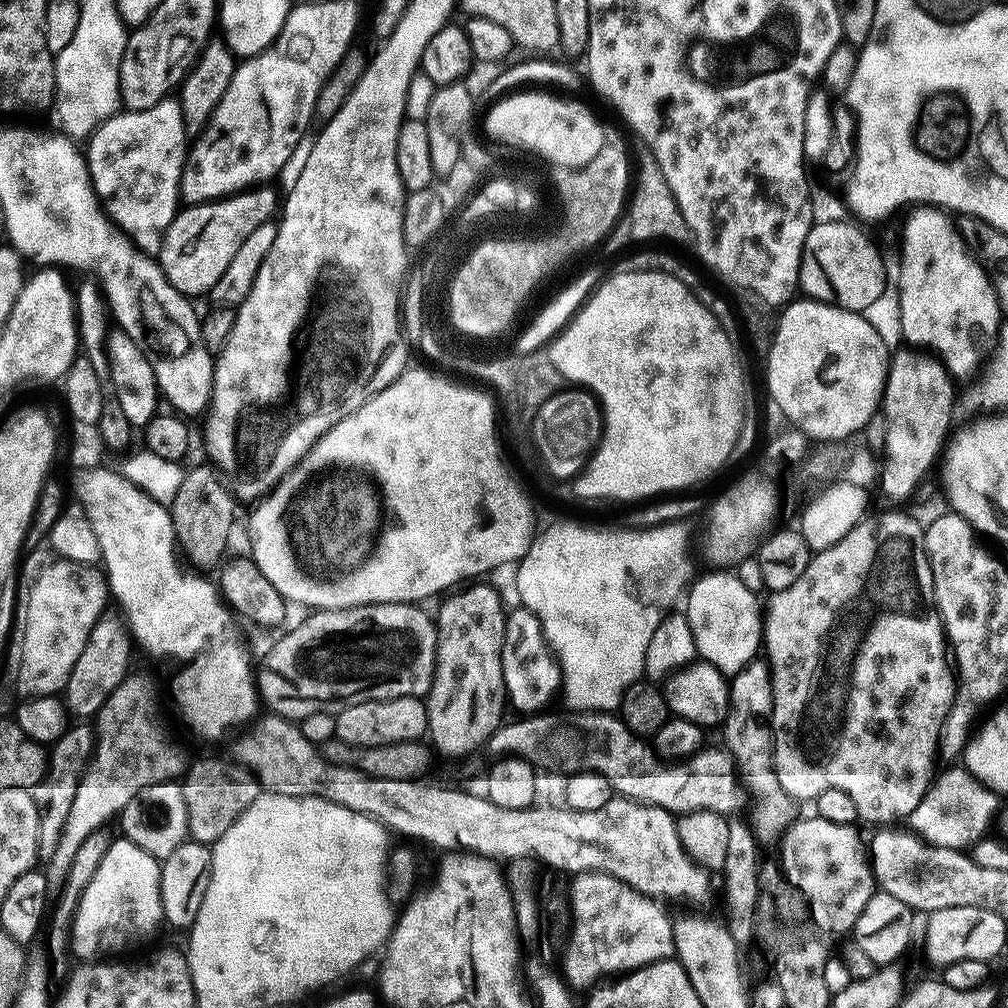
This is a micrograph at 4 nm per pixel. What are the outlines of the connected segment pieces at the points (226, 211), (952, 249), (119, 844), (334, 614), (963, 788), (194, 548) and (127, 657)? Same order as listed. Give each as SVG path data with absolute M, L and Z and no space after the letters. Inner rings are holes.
M258 186L222 200L181 207L166 230L158 253L159 266L170 286L189 298L197 298L203 292L204 295L211 293L214 282L222 278L250 230L271 219L275 208L277 211L278 200L276 204L276 192L272 186Z
M916 206L908 214L904 241L900 244L900 332L909 345L925 346L938 353L949 373L959 378L975 368L980 360L980 347L989 339L988 344L1000 330L1000 303L984 267L972 255L967 242L960 236L957 221L945 209Z
M123 838L113 839L106 858L94 870L76 912L72 916L70 952L80 962L92 962L109 954L124 954L127 948L148 940L164 920L160 901L160 865L142 846Z
M357 604L354 608L339 608L338 610L316 610L301 622L297 628L292 628L268 652L266 662L258 666L258 696L269 713L283 716L285 720L301 722L308 715L319 712L338 713L346 706L354 706L367 700L389 700L398 697L425 697L433 682L433 670L436 668L437 632L433 617L423 612L423 607L406 604Z
M964 766L948 768L944 773L942 772L933 779L922 802L918 802L918 806L914 806L914 810L906 821L907 827L912 827L909 829L925 844L961 850L971 849L979 840L983 840L989 835L988 827L991 824L993 827L994 821L997 819L997 793L984 785Z
M211 467L188 468L182 478L182 486L178 486L178 495L170 506L172 514L172 530L176 536L177 549L193 564L191 567L196 570L208 570L221 563L225 559L224 551L228 548L228 539L232 536L232 523L236 520L237 501L231 492L228 491L227 484Z
M112 610L105 611L94 626L94 630L90 630L90 638L86 638L86 646L82 649L78 662L74 662L74 670L62 693L73 717L95 717L106 702L106 698L110 698L112 691L129 675L128 663L132 660L133 641L130 639L127 623L117 616Z

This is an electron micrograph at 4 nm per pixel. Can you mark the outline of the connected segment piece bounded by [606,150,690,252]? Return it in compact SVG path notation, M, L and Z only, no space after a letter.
M640 150L634 156L634 187L626 204L626 211L617 223L614 234L609 235L606 245L616 252L629 236L632 240L685 240L690 233L686 226L686 218L682 218L682 210L678 210L678 202L674 202L674 194L670 186L666 186L666 178L662 178L662 170L658 170L656 159L647 150Z

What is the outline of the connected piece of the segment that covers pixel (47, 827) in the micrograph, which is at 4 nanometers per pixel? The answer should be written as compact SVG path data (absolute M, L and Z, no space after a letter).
M76 722L68 731L51 745L48 757L48 770L44 777L30 789L36 809L42 810L42 818L38 818L38 854L42 854L42 862L54 858L54 850L58 846L58 838L66 824L66 814L70 814L70 806L74 802L74 794L78 790L78 782L87 767L91 751L94 747L94 728L88 722Z

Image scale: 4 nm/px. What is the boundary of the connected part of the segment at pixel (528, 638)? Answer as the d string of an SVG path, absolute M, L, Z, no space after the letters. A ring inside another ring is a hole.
M516 606L504 617L504 645L502 646L502 674L504 675L504 690L509 705L517 708L520 714L536 714L544 708L552 699L557 699L561 691L560 665L556 663L552 649L544 638L544 627L540 624L540 618L533 614L529 608Z

